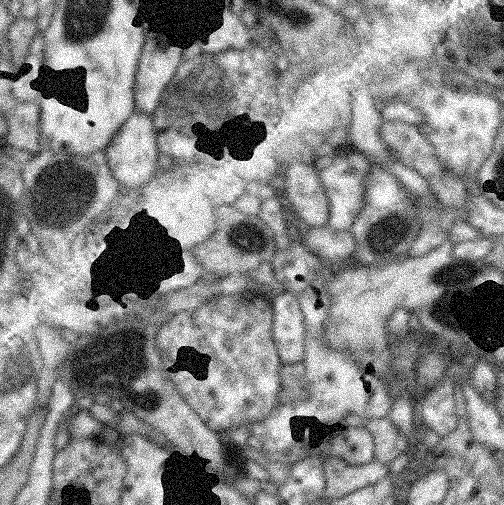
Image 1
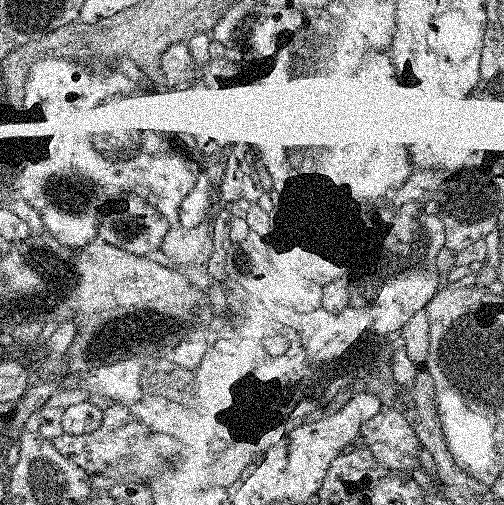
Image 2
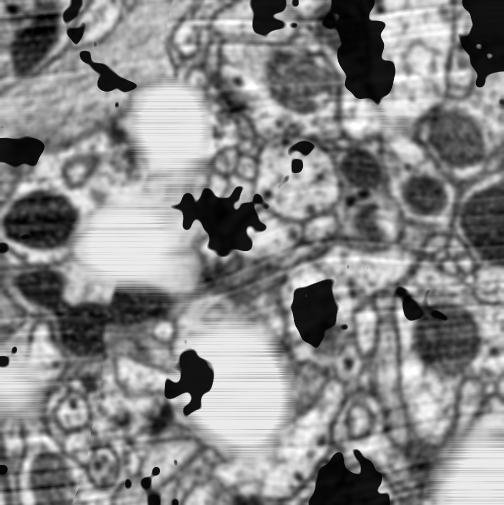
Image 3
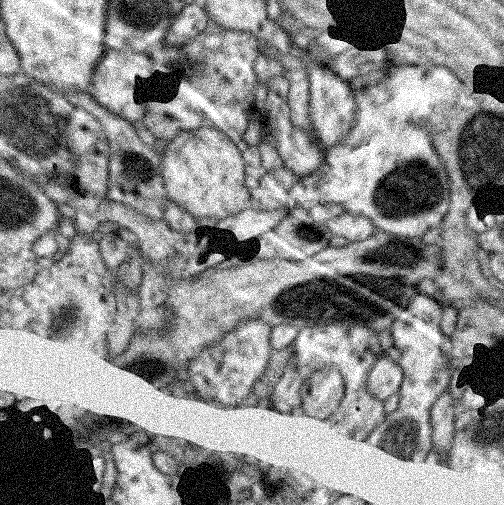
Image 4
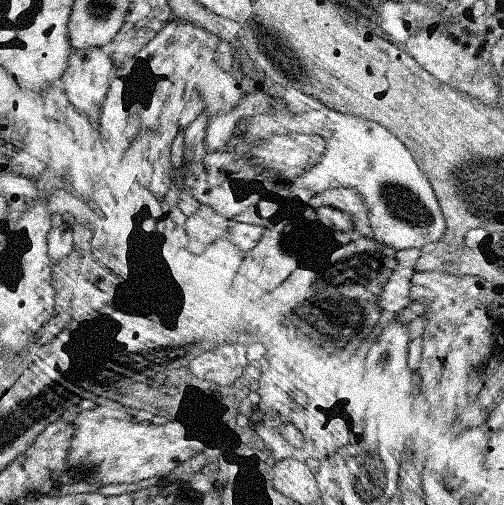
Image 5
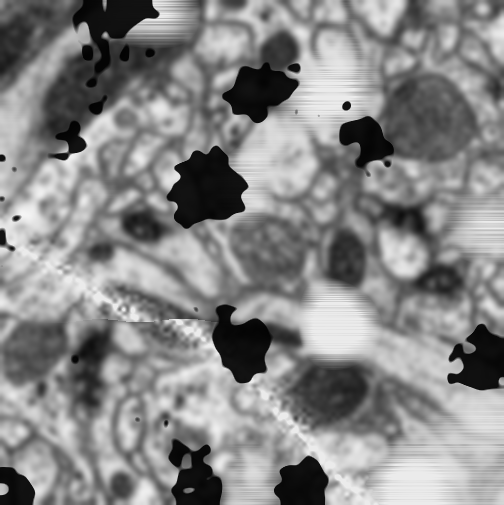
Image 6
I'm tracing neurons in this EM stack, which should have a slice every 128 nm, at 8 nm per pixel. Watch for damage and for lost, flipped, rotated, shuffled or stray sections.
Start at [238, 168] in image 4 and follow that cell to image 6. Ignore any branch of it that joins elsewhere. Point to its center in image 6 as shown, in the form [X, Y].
[274, 151]

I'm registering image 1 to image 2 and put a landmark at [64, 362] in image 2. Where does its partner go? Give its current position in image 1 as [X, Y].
[391, 375]

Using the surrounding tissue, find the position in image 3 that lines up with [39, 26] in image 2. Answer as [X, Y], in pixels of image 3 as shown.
[39, 56]

